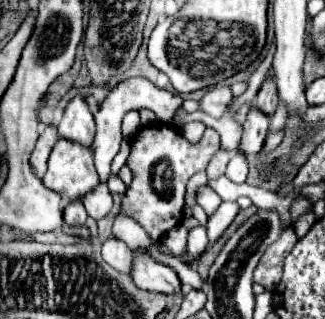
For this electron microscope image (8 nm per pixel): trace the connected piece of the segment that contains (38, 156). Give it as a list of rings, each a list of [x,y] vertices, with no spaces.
[[[45,127],[45,131],[43,131],[43,135],[37,139],[37,143],[35,143],[35,149],[33,149],[33,153],[31,153],[31,167],[33,167],[33,171],[35,171],[35,175],[41,179],[43,175],[45,175],[45,171],[47,171],[47,157],[49,157],[49,153],[51,153],[51,149],[53,149],[53,145],[57,143],[57,139],[59,139],[59,133],[57,133],[57,129],[55,127]]]

